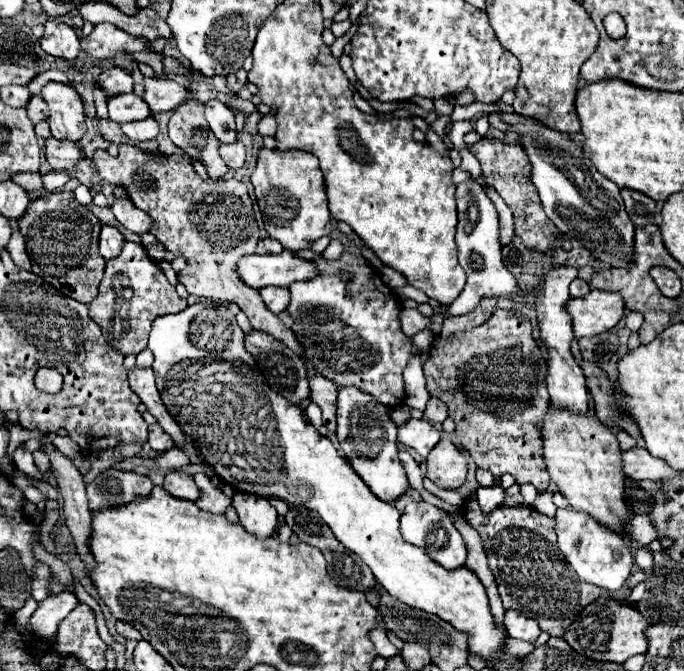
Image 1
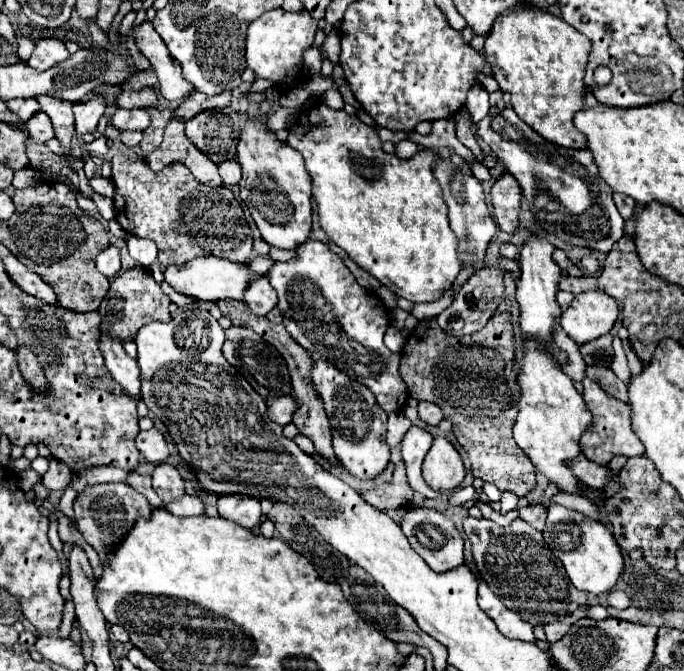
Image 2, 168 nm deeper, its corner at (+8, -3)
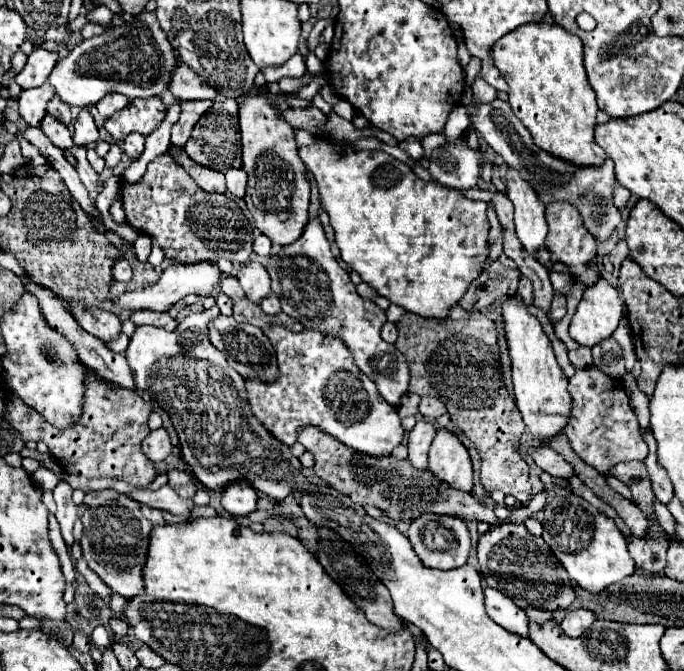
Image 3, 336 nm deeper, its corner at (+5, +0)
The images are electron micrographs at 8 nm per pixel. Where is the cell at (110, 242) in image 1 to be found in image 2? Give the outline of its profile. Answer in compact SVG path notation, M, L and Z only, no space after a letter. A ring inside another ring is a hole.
M110 246L104 252L100 252L98 258L96 258L96 266L106 278L114 278L120 272L120 252L118 252L118 248Z

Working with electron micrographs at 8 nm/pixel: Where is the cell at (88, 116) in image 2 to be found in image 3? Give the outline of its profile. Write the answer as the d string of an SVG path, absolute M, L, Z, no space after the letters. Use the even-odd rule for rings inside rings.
M87 107L79 111L79 115L77 115L75 123L73 123L73 129L75 129L75 133L73 133L73 141L75 141L75 145L83 145L83 147L87 147L87 145L97 143L97 139L99 139L97 125L95 125L93 115L89 113Z

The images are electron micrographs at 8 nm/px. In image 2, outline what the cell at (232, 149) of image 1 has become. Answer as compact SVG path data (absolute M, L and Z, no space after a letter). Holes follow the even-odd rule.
M232 160L232 162L220 162L220 164L218 164L218 172L220 172L222 182L224 182L226 188L236 186L236 184L240 182L240 178L242 178L240 164L238 164L236 160Z

